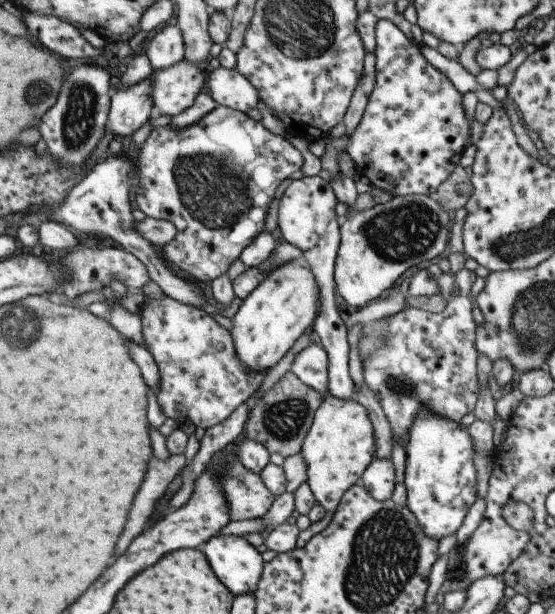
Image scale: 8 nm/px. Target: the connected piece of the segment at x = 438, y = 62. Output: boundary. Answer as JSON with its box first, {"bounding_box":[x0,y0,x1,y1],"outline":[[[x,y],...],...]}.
{"bounding_box":[419,45,478,95],"outline":[[[421,45],[419,52],[433,68],[436,68],[451,81],[461,95],[470,91],[475,92],[478,89],[475,76],[468,73],[457,60],[447,59],[436,49],[425,45]]]}

